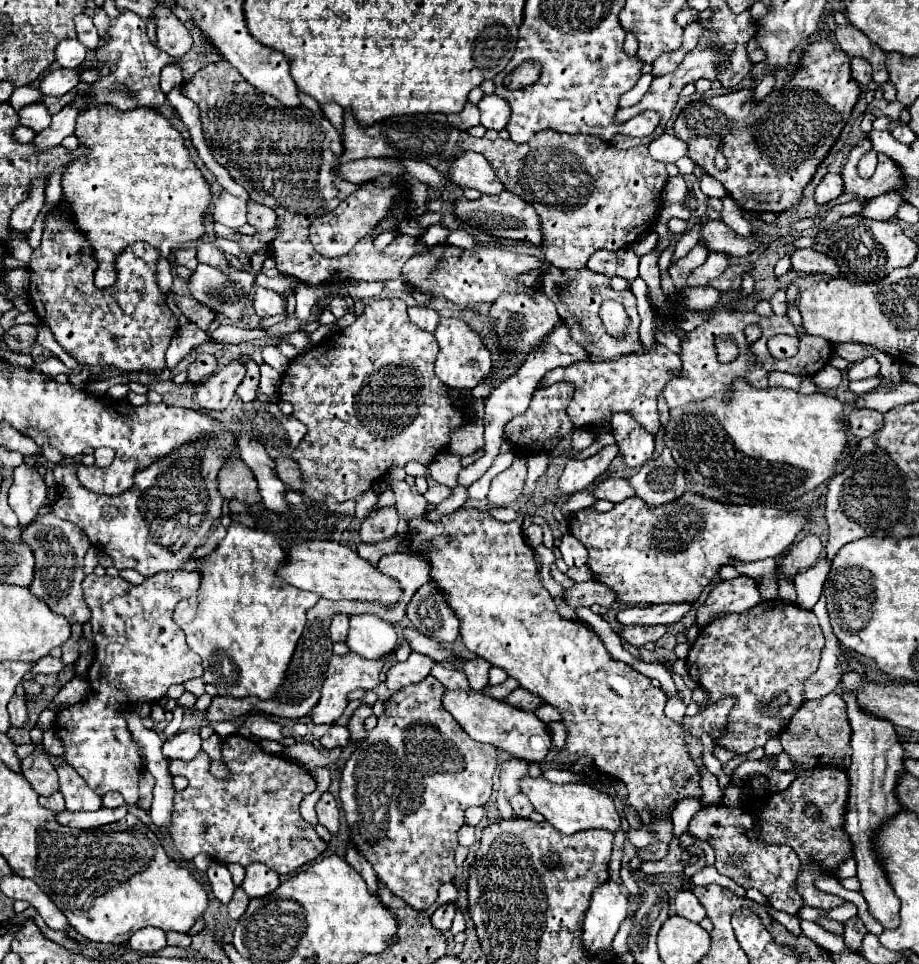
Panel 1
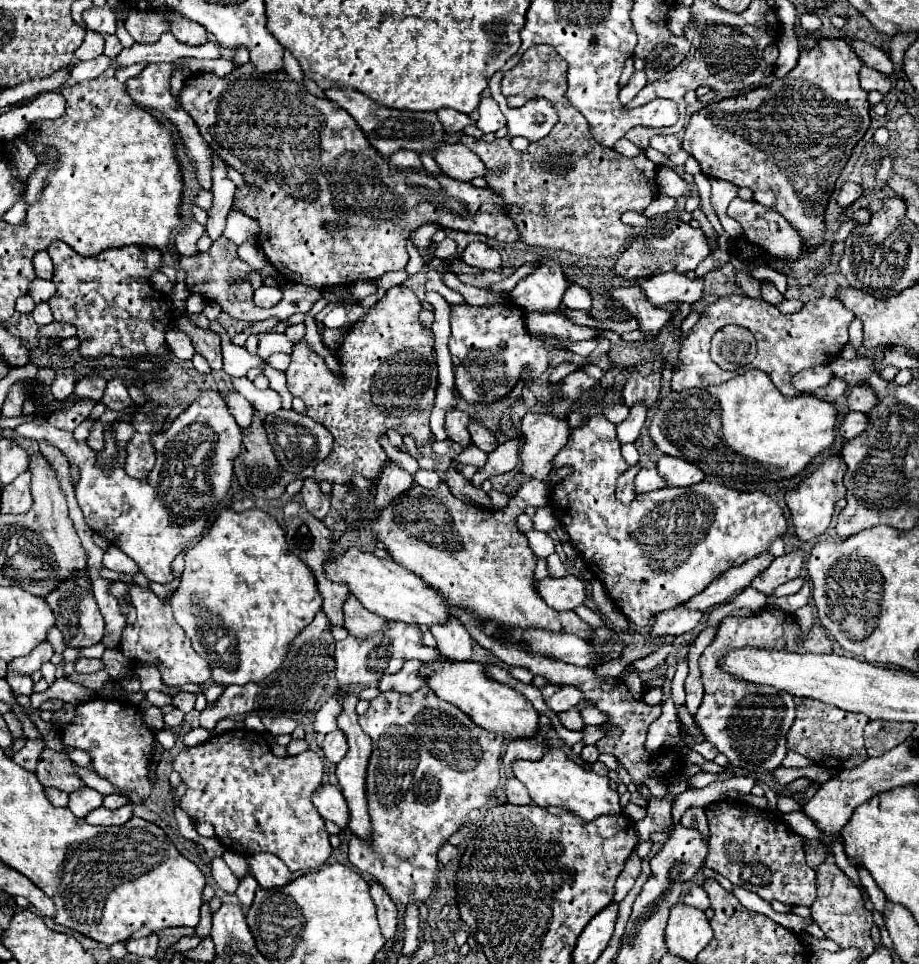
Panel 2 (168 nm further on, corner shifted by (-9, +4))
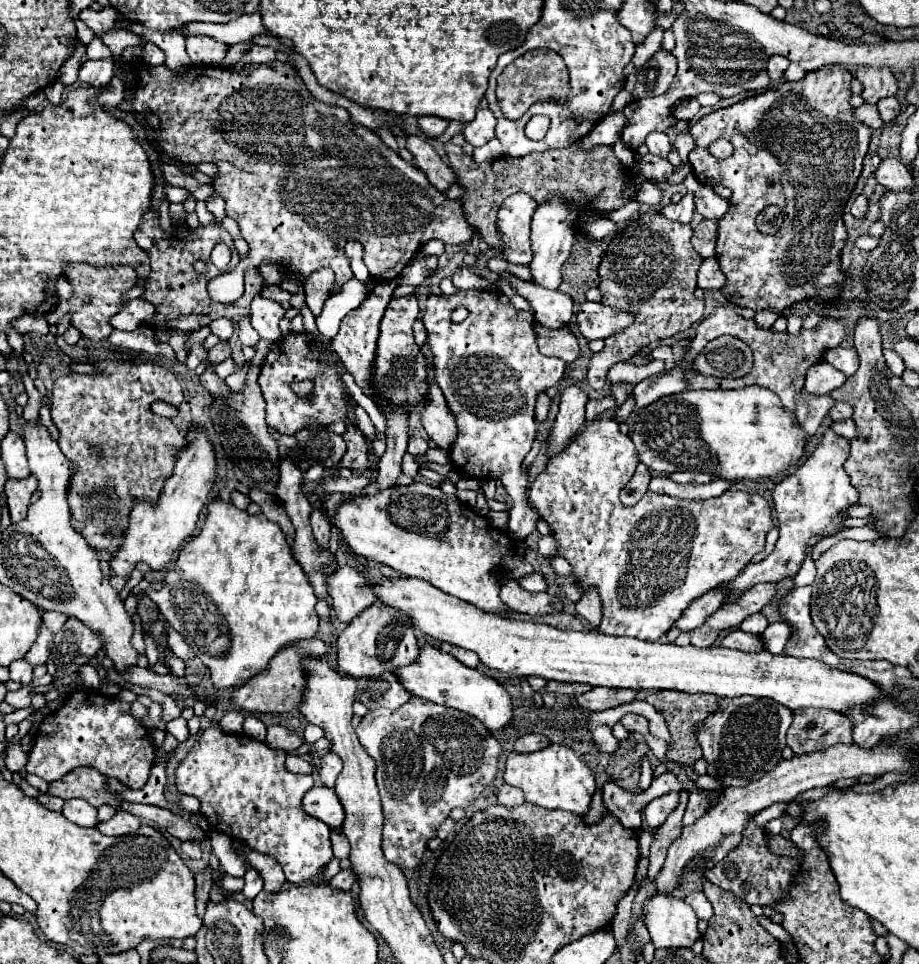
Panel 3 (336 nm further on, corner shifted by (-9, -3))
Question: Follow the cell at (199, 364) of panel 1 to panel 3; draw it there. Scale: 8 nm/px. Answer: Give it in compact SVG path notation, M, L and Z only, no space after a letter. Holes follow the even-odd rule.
M228 343L216 345L216 347L212 347L212 349L208 351L208 361L210 361L212 365L218 365L218 363L222 363L222 361L228 359L228 357L230 357L230 347L228 347Z

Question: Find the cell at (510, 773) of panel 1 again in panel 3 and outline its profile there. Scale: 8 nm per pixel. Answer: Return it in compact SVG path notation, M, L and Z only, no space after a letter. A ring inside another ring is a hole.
M530 733L530 735L520 737L520 739L514 743L514 751L518 751L518 753L536 753L536 751L546 749L548 745L550 745L550 743L548 743L548 737L538 735L538 733Z

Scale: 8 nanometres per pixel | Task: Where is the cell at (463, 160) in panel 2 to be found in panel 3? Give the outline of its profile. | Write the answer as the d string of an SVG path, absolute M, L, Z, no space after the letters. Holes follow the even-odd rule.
M410 135L406 139L406 149L414 155L416 165L420 167L420 171L426 173L428 181L434 187L438 187L440 191L446 191L448 187L458 183L458 177L454 175L452 167L448 163L444 163L444 159L424 141L424 137Z

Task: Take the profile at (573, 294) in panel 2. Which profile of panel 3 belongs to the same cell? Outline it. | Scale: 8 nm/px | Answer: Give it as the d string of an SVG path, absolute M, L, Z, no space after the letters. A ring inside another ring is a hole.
M502 273L504 279L510 281L512 289L530 301L534 309L534 317L544 327L564 327L574 315L574 299L562 291L550 291L544 287L532 287L532 283L514 277L512 273Z

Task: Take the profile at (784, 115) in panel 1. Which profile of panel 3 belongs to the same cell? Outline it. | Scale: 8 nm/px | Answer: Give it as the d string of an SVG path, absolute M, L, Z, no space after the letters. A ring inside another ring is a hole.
M824 65L822 69L818 71L808 71L800 81L796 83L782 83L778 89L770 89L762 95L756 95L756 97L750 97L750 99L744 99L740 103L734 103L730 107L724 107L724 109L718 109L706 117L702 117L698 123L694 123L690 127L690 135L694 137L694 143L696 143L696 149L690 151L690 165L694 169L694 175L696 179L702 183L702 185L708 185L708 187L716 187L716 185L722 185L722 187L728 187L732 191L732 197L730 197L730 205L732 209L728 211L728 215L724 219L718 221L718 243L716 243L716 259L720 263L720 269L724 271L726 275L726 285L722 287L722 293L732 301L732 303L738 303L738 305L744 305L744 307L750 307L750 309L774 309L774 311L782 311L802 299L834 299L838 297L840 289L842 289L842 281L844 281L844 273L840 271L840 249L844 247L844 241L848 237L846 229L844 229L844 223L842 223L842 215L844 215L844 205L850 197L850 193L854 191L854 185L858 181L858 175L862 171L862 161L864 161L864 155L868 151L868 141L870 141L870 135L872 135L872 127L864 125L862 121L858 121L858 117L854 115L854 107L850 105L850 97L852 97L852 91L850 91L850 81L852 81L852 73L842 67L842 65ZM718 139L726 139L734 145L734 153L726 159L718 159L714 157L708 147L718 141ZM768 205L782 205L782 211L786 213L786 221L788 223L794 223L796 219L796 225L786 225L786 237L766 237L766 235L760 235L760 231L756 229L754 225L754 219L756 215L768 207Z

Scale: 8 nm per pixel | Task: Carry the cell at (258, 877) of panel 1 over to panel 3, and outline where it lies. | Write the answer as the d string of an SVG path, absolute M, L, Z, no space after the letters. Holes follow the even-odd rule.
M232 841L232 845L236 847L236 849L244 849L246 851L246 855L248 855L248 861L250 861L250 865L262 875L262 879L264 879L264 889L266 891L280 891L282 887L284 887L284 883L286 883L286 877L284 877L284 871L282 871L282 867L280 867L280 863L276 861L276 859L268 859L266 855L258 855L256 851L250 851L248 847L244 847L244 845L240 845L240 843L236 843L236 841Z

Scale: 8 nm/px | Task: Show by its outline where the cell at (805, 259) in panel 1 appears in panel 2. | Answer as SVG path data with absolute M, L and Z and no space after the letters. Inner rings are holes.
M734 198L728 206L728 216L744 228L750 242L762 246L768 254L790 262L800 258L800 234L776 210Z

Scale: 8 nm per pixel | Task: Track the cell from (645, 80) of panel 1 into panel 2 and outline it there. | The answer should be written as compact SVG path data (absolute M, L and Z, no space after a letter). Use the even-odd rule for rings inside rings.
M634 72L628 84L620 90L620 104L628 104L644 86L646 86L646 74L644 72Z

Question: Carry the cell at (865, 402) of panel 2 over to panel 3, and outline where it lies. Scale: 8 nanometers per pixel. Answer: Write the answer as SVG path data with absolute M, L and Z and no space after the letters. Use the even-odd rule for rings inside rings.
M838 401L832 409L830 409L830 417L834 421L840 421L840 419L850 419L854 415L854 407L850 403L844 403L844 401Z

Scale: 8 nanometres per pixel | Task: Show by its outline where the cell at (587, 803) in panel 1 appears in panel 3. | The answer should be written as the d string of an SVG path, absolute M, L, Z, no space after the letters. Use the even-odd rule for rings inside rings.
M548 745L546 749L534 755L518 755L510 753L506 759L504 781L508 785L520 787L524 791L526 801L544 807L544 809L562 809L576 815L586 815L592 795L598 791L594 773L588 765L584 765L576 753L564 745Z

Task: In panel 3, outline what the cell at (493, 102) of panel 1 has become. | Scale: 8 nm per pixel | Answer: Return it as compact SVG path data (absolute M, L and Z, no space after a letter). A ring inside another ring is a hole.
M478 109L476 119L464 127L464 137L474 147L480 147L496 137L496 117L490 109Z

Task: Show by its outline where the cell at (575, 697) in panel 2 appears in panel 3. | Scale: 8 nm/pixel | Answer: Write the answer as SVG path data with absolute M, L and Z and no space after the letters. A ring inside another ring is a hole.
M592 687L592 691L574 695L572 703L586 709L586 711L602 711L610 709L622 703L630 703L636 699L636 691L618 691L618 689L608 689L608 687Z

